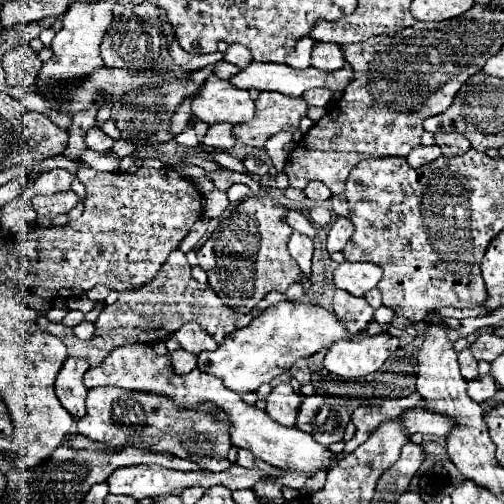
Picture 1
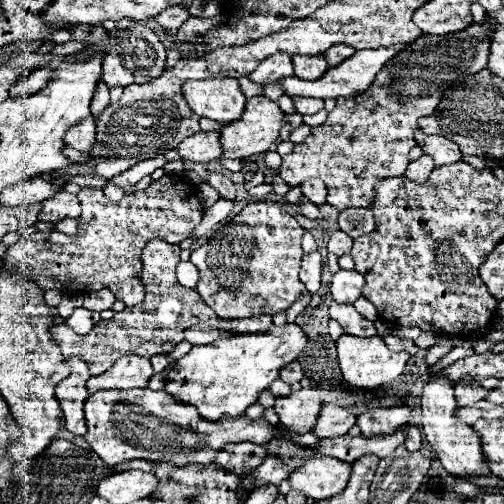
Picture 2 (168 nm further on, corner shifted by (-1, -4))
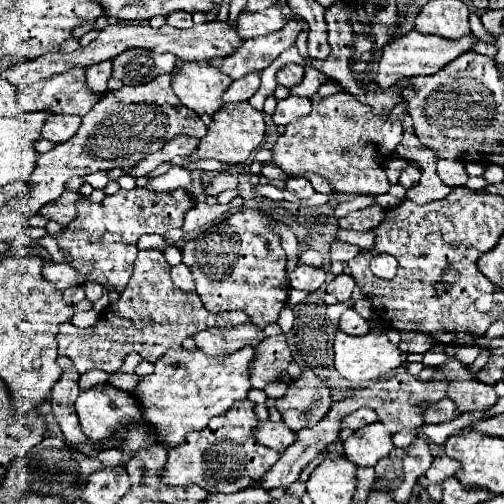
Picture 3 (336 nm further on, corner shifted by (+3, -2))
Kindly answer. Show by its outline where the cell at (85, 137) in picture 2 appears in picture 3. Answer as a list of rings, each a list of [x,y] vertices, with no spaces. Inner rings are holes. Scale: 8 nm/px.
[[[52,115],[52,119],[44,123],[42,137],[54,143],[64,143],[72,139],[72,135],[76,135],[76,131],[80,129],[80,121],[80,115]]]

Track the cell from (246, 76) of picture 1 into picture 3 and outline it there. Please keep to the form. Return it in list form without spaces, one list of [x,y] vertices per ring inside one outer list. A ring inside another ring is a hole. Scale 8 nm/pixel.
[[[410,31],[404,35],[404,39],[396,39],[392,43],[386,43],[382,49],[382,57],[378,63],[378,73],[376,73],[376,83],[382,89],[388,89],[392,83],[396,83],[402,77],[412,77],[412,75],[434,75],[438,69],[442,69],[446,63],[462,55],[464,51],[470,51],[474,43],[474,37],[468,35],[464,39],[440,39],[438,35],[424,35],[418,31]]]

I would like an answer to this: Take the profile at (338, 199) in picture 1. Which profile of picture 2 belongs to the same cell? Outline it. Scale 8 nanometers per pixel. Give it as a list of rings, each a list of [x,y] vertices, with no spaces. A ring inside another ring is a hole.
[[[360,207],[344,209],[344,211],[340,213],[338,225],[340,225],[340,229],[342,229],[346,235],[350,235],[352,239],[356,239],[356,237],[360,237],[360,235],[366,235],[366,233],[372,233],[372,229],[374,229],[372,209],[360,209]]]

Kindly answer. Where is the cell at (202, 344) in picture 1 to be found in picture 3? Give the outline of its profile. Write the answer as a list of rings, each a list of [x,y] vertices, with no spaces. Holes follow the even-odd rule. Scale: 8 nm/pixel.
[[[244,323],[235,327],[212,327],[206,331],[198,331],[192,335],[192,339],[204,353],[222,355],[248,345],[256,347],[264,339],[264,333],[254,323]]]

